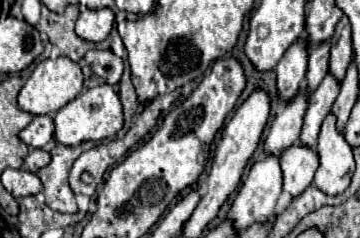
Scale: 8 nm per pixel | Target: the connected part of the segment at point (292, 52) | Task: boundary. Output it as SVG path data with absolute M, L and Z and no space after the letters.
M299 39L287 49L287 55L277 63L277 97L281 103L289 103L307 73L307 41Z

